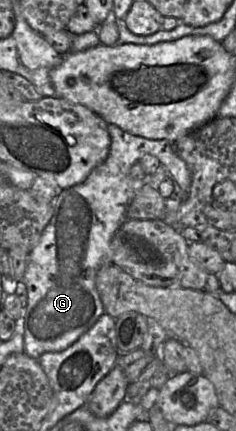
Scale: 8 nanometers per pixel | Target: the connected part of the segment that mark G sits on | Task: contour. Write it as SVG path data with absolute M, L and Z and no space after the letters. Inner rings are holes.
M108 124L107 130L111 139L107 158L96 166L83 182L59 191L51 202L54 207L53 216L38 243L28 254L25 273L21 279L28 293L24 314L24 353L37 360L45 352L60 352L68 348L105 313L95 278L103 265L112 263L112 238L127 220L127 209L135 195L146 184L158 189L159 184L168 177L166 170L173 167L174 144L168 140L152 140L132 135L113 124ZM146 154L155 156L161 166L155 174L146 179L134 180L130 176L130 169Z

